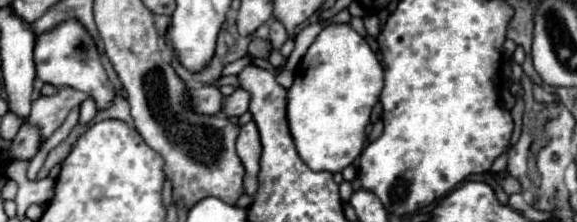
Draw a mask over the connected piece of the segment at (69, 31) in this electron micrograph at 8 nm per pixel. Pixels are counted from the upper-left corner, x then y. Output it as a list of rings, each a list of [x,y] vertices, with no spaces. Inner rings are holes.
[[[75,17],[61,21],[55,29],[45,31],[37,37],[35,65],[37,65],[39,79],[55,87],[73,87],[77,91],[83,91],[95,99],[97,107],[107,107],[115,95],[105,75],[105,69],[101,65],[101,57],[99,57],[99,51],[91,33]]]

